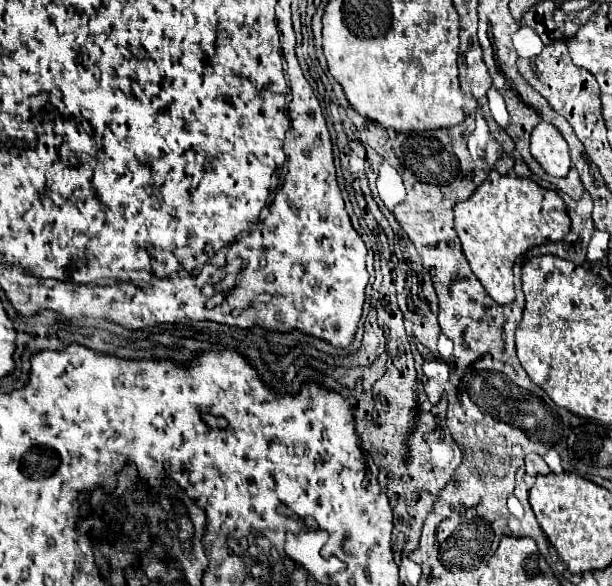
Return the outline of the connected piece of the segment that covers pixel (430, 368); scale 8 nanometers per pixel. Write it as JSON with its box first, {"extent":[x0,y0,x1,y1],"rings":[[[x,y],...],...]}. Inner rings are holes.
{"extent":[422,359,450,404],"rings":[[[439,359],[425,361],[422,366],[424,391],[432,404],[437,404],[443,393],[446,381],[450,375],[450,368]]]}

